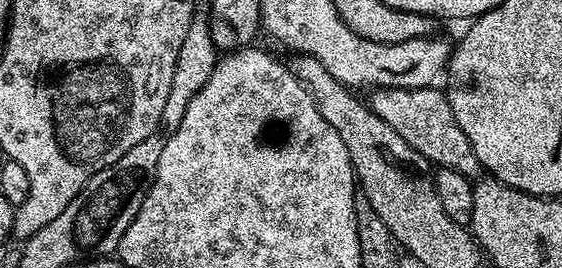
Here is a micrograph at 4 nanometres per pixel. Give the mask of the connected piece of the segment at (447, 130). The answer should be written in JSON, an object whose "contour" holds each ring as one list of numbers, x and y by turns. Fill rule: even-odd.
{"contour":[[376,88,371,95,369,106,372,112,389,123,389,127,393,127,393,131,397,131,397,135,401,135,401,139,405,139,405,143,409,143,409,147,413,147,413,151,420,153,432,166,457,171,457,175,465,175,469,179,480,176,481,166,469,143,469,135,461,131,453,115,453,107,449,107,446,92,442,88]]}

